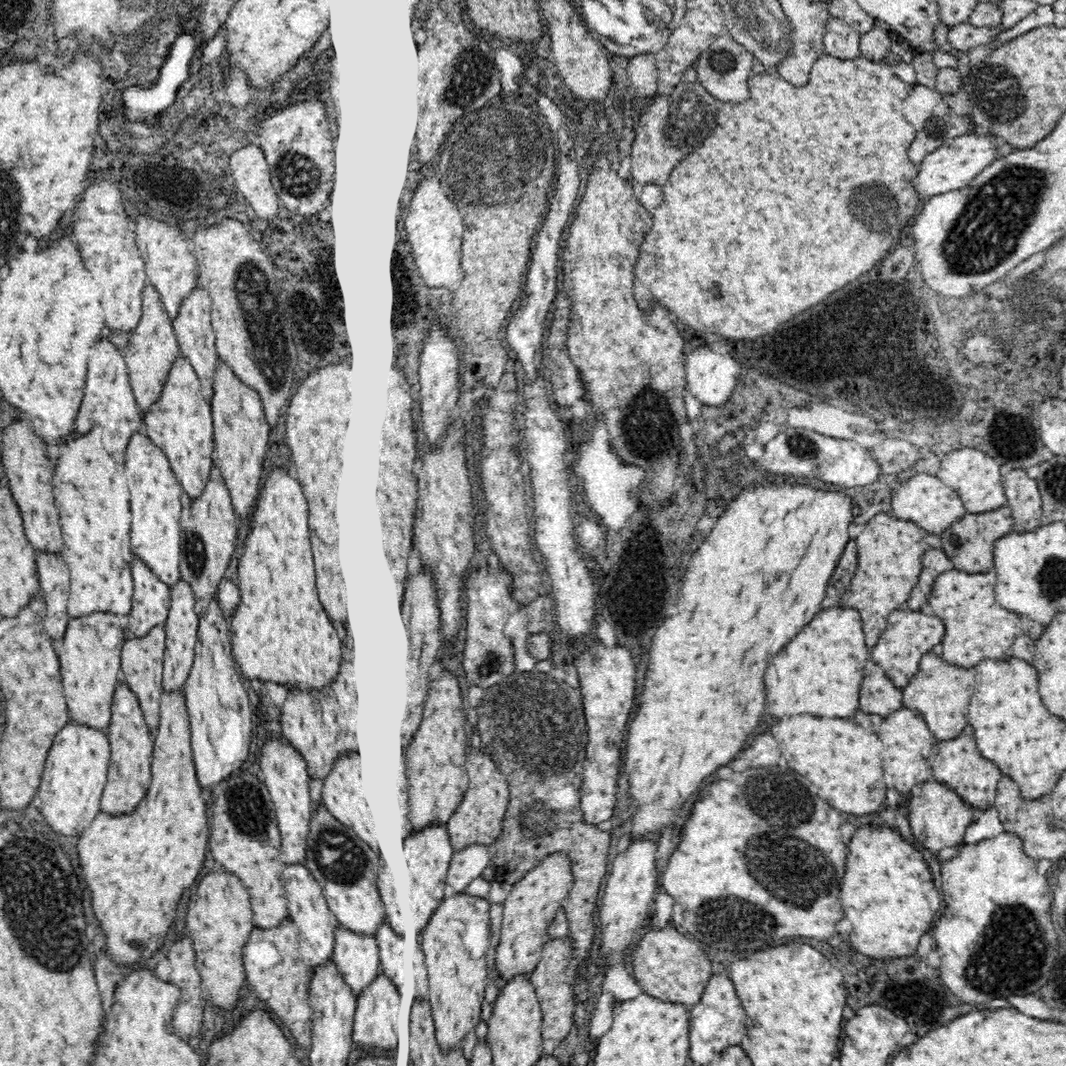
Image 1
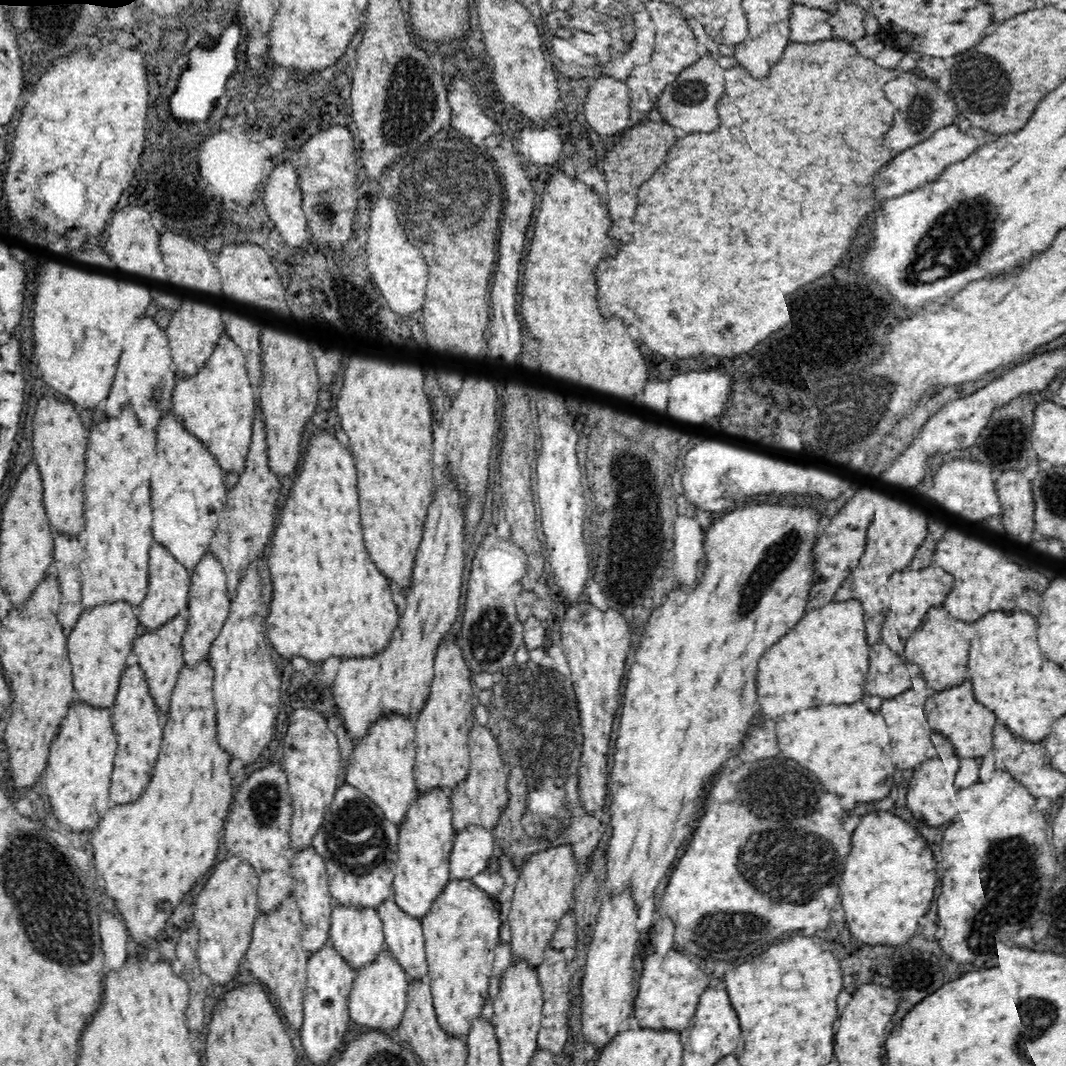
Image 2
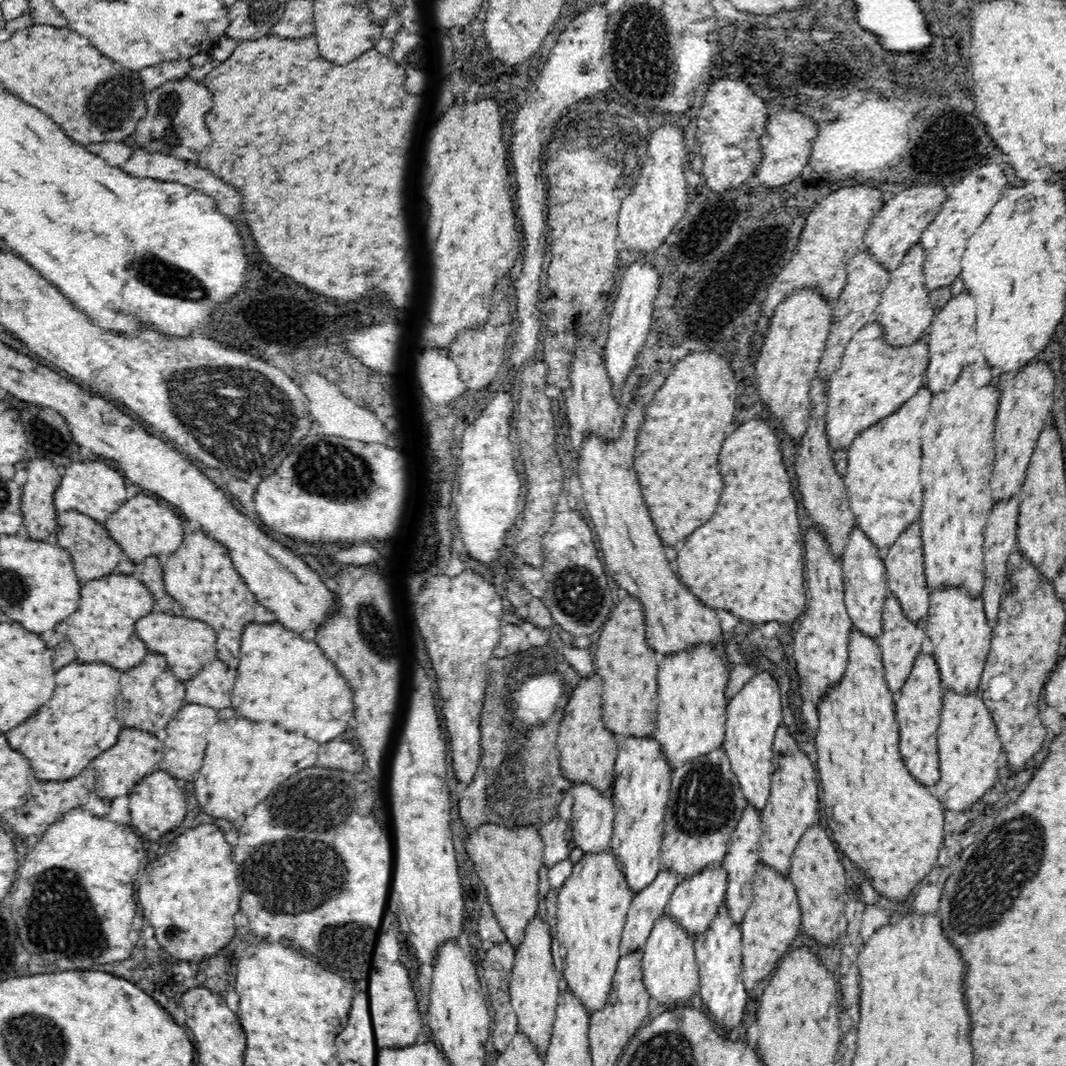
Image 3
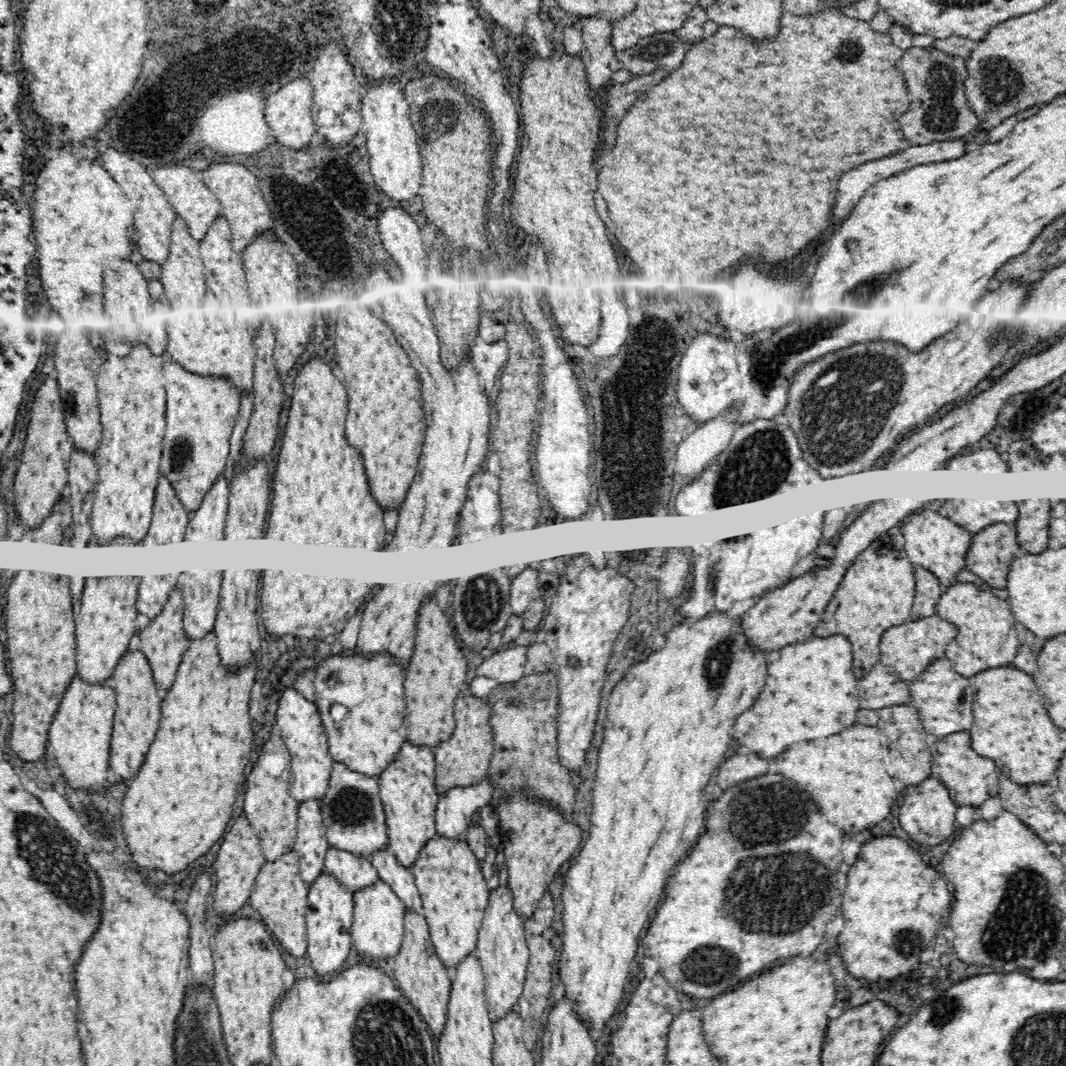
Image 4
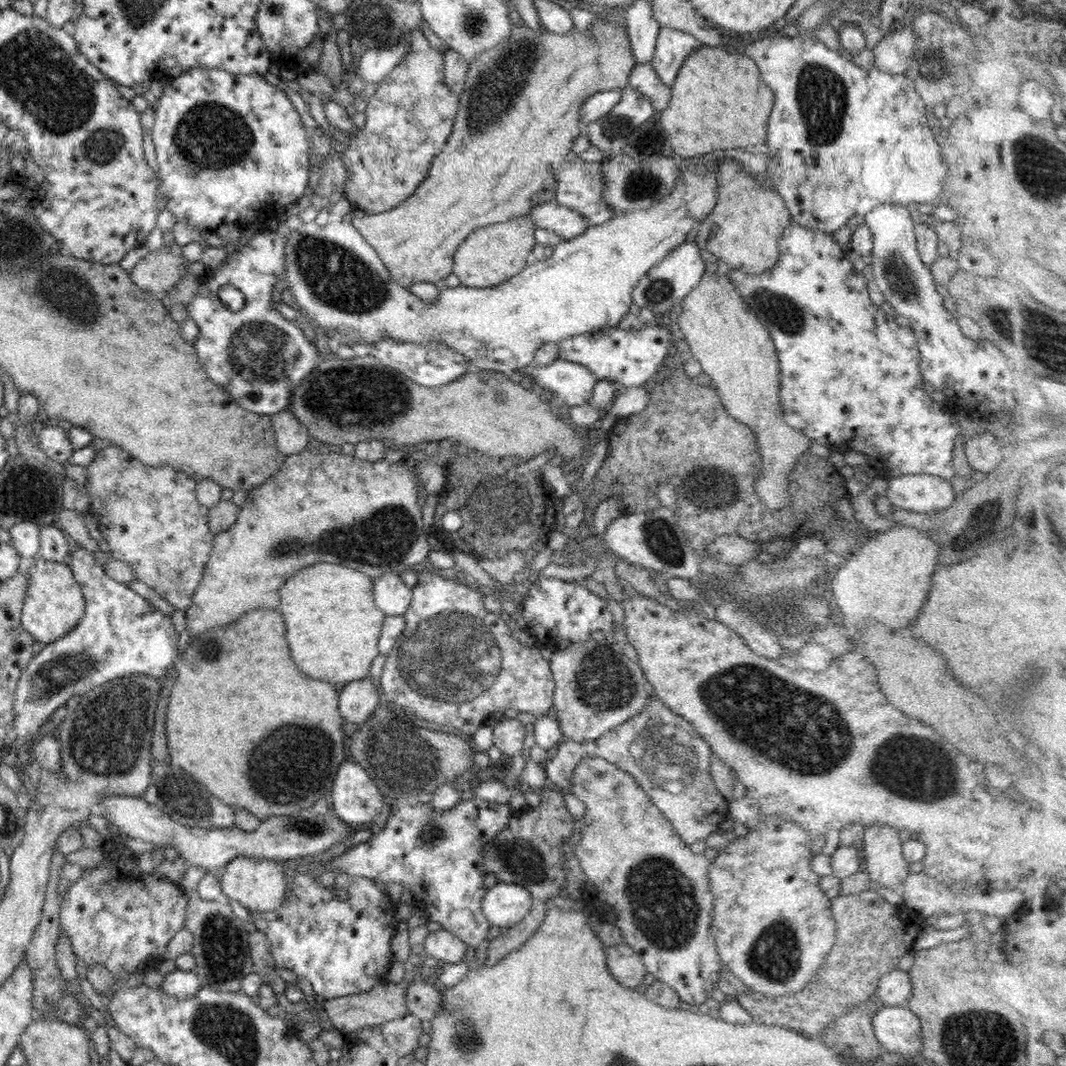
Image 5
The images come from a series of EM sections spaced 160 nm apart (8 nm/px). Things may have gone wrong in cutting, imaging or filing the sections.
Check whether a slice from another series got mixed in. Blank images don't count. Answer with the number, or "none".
5

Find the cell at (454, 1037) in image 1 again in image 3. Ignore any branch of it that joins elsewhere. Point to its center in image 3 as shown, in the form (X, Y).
(592, 905)

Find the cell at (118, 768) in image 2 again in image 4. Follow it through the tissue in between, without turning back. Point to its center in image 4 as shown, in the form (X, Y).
(138, 703)

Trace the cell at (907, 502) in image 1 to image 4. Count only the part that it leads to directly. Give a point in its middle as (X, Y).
(937, 543)

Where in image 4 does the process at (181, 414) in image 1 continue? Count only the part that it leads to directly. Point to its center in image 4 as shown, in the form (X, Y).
(211, 340)

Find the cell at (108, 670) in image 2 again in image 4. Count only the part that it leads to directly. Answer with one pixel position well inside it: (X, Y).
(106, 624)

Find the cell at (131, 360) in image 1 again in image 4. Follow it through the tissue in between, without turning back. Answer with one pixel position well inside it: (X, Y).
(183, 276)

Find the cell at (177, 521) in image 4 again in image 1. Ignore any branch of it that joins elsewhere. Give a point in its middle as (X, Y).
(152, 599)

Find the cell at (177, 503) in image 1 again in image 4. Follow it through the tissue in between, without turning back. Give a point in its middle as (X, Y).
(202, 410)

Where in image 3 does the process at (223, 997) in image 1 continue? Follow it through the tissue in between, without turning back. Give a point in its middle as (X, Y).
(820, 879)

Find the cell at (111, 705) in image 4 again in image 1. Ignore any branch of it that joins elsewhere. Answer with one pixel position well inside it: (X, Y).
(75, 781)

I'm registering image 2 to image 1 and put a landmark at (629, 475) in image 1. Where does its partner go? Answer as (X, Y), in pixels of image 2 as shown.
(622, 468)

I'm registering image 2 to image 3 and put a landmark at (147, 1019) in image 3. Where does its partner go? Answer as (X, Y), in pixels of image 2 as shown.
(928, 1017)

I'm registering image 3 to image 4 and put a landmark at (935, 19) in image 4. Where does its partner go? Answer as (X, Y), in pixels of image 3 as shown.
(177, 38)

